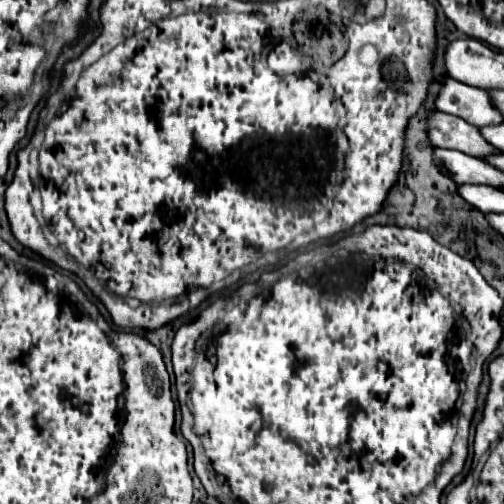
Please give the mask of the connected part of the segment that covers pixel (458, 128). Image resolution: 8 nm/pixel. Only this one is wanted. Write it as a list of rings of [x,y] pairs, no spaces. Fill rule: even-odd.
[[[434,110],[434,112],[428,112],[426,124],[428,124],[428,132],[426,132],[428,140],[436,148],[460,150],[474,158],[498,154],[496,148],[492,148],[490,144],[484,142],[484,138],[476,130],[476,126],[468,124],[466,120],[462,120],[458,116]]]

